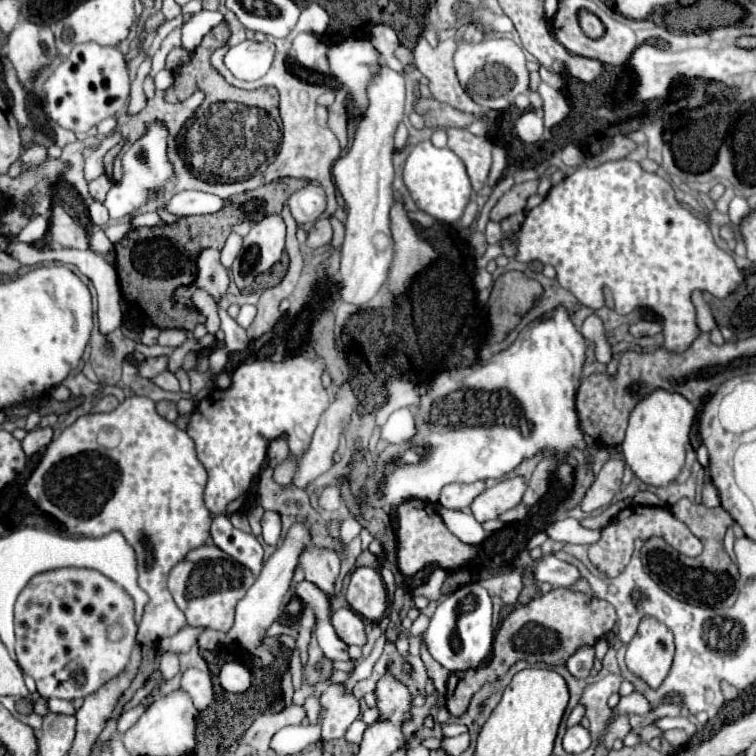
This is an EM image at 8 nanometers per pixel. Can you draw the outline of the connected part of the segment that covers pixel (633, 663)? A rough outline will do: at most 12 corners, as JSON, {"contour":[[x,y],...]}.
{"contour":[[644,617],[626,665],[658,689],[674,659],[672,631]]}

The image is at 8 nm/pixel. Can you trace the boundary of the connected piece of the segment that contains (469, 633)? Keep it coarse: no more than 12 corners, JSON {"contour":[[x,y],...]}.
{"contour":[[480,583],[448,595],[424,633],[448,671],[492,649],[492,601]]}

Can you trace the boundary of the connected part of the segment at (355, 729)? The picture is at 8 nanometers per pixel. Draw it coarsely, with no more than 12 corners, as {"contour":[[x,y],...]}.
{"contour":[[362,719],[348,727],[344,741],[360,743],[366,727]]}

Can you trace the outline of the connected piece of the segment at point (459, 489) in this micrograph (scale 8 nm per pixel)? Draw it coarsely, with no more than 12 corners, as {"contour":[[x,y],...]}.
{"contour":[[484,481],[450,483],[440,495],[444,507],[464,509],[484,489]]}

